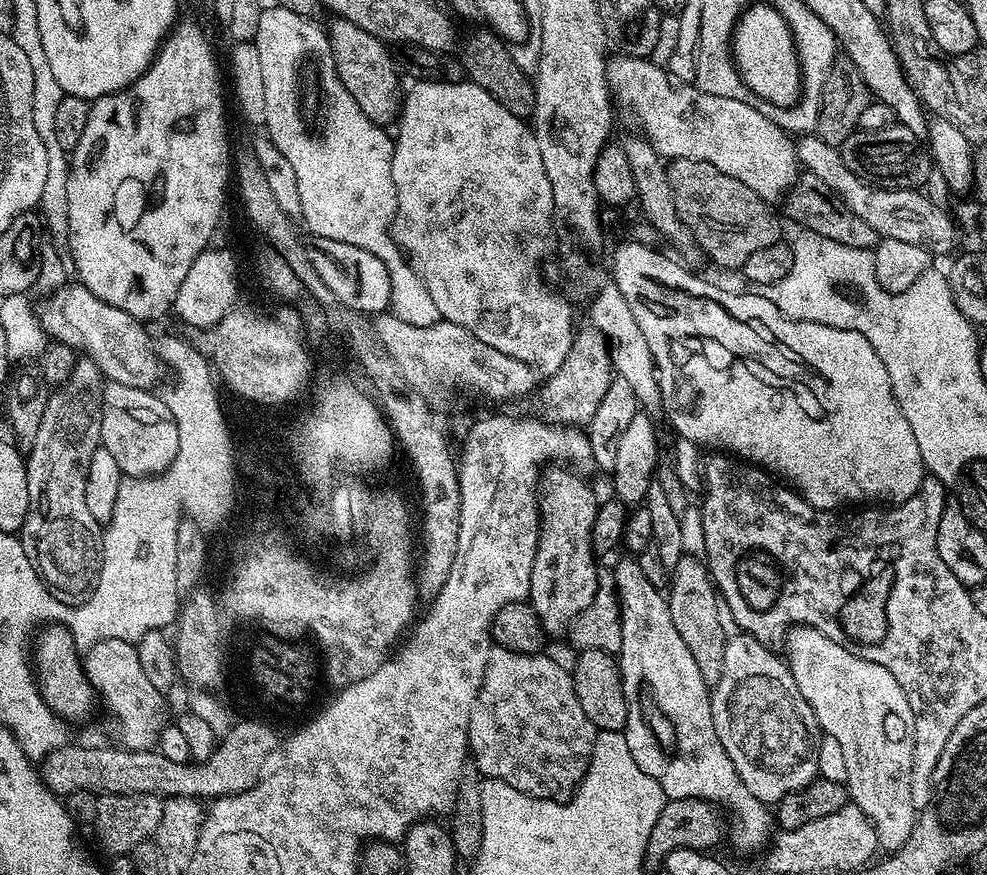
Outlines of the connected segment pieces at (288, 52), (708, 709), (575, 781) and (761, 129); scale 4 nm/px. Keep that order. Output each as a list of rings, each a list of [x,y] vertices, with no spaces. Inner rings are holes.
[[[279,6],[265,7],[258,23],[256,39],[258,62],[262,66],[262,82],[266,85],[266,114],[262,125],[269,140],[286,154],[286,162],[294,166],[294,175],[298,178],[298,202],[300,203],[299,219],[309,228],[308,232],[322,238],[337,239],[338,242],[348,242],[353,246],[369,251],[385,264],[389,272],[389,282],[392,287],[391,311],[399,316],[402,322],[410,322],[410,326],[428,328],[440,319],[438,306],[434,306],[434,298],[430,298],[430,290],[416,274],[408,261],[401,258],[402,253],[396,247],[391,235],[392,217],[396,214],[396,191],[392,177],[392,155],[394,140],[388,136],[383,127],[372,124],[366,114],[360,112],[360,107],[354,102],[346,89],[338,87],[335,79],[329,78],[324,88],[328,92],[336,91],[336,100],[328,104],[324,112],[324,133],[321,136],[311,136],[304,125],[304,116],[300,113],[300,88],[296,85],[296,64],[303,62],[307,56],[329,55],[328,38],[323,27],[319,28],[316,20],[302,18],[302,14],[294,14],[294,10],[286,10]]]
[[[628,558],[632,560],[620,560],[617,564],[614,564],[614,571],[616,574],[616,595],[620,597],[620,630],[622,636],[622,646],[620,647],[618,653],[618,663],[620,665],[620,678],[622,682],[622,690],[624,691],[624,697],[626,698],[626,710],[628,713],[626,714],[626,726],[624,727],[624,737],[626,738],[626,746],[630,746],[630,754],[634,754],[634,762],[638,762],[638,766],[642,766],[642,770],[646,770],[646,774],[650,774],[650,778],[654,778],[654,782],[658,782],[662,786],[662,790],[664,791],[665,797],[668,800],[681,800],[682,798],[686,798],[687,796],[693,796],[694,798],[698,798],[699,800],[709,800],[710,803],[723,806],[725,809],[726,807],[732,811],[732,820],[730,816],[730,823],[727,825],[726,828],[726,836],[727,839],[730,841],[732,839],[732,844],[734,847],[737,848],[740,852],[756,852],[765,847],[769,843],[770,837],[773,835],[774,832],[774,816],[773,813],[770,811],[769,805],[763,804],[761,800],[758,798],[754,798],[754,794],[750,794],[750,790],[746,790],[746,786],[741,782],[738,778],[738,770],[734,766],[734,762],[730,762],[730,758],[726,754],[726,750],[722,746],[722,742],[718,742],[718,734],[714,730],[714,718],[712,717],[712,697],[710,695],[710,685],[704,681],[702,678],[702,674],[698,674],[698,666],[694,663],[694,658],[690,655],[689,648],[686,647],[686,642],[682,642],[682,638],[678,635],[678,629],[675,628],[674,622],[670,618],[670,610],[668,609],[668,601],[666,599],[665,593],[661,591],[657,585],[651,584],[650,581],[646,578],[646,574],[642,574],[642,570],[640,569],[640,562],[639,559],[636,558]]]
[[[493,647],[491,649],[489,660],[486,662],[485,678],[478,690],[473,713],[470,714],[470,730],[468,731],[468,750],[471,759],[473,761],[476,759],[476,767],[474,768],[481,777],[488,780],[501,780],[506,782],[506,786],[514,786],[514,790],[539,800],[563,801],[565,798],[571,797],[577,786],[584,780],[584,775],[588,772],[588,763],[592,757],[592,752],[596,749],[597,735],[598,730],[592,725],[590,718],[586,718],[586,714],[582,714],[582,702],[578,702],[578,698],[574,694],[572,674],[567,667],[563,668],[558,661],[551,660],[548,654],[527,656],[526,654],[511,652],[505,648]]]
[[[616,54],[606,64],[610,95],[617,105],[620,104],[636,119],[639,131],[645,140],[654,146],[654,150],[665,161],[690,158],[698,162],[710,162],[710,166],[718,166],[722,174],[730,174],[730,178],[738,178],[742,186],[750,186],[759,196],[769,202],[783,201],[787,191],[796,182],[802,165],[796,158],[796,145],[793,137],[788,137],[774,121],[763,116],[752,104],[747,104],[740,96],[719,96],[706,94],[691,84],[677,83],[661,65],[648,58],[637,58]]]

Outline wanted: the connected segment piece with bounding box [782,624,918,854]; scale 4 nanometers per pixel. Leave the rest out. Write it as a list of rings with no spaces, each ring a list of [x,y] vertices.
[[[792,624],[784,633],[782,641],[783,655],[789,670],[802,690],[802,698],[810,702],[814,714],[820,723],[823,735],[830,735],[842,746],[843,759],[846,762],[848,795],[851,803],[861,808],[862,814],[872,824],[876,832],[877,845],[891,854],[901,848],[910,838],[912,828],[918,819],[918,810],[910,802],[910,766],[914,754],[914,710],[902,694],[902,686],[886,666],[862,658],[859,652],[853,652],[846,644],[836,638],[826,638],[822,630],[805,624]]]

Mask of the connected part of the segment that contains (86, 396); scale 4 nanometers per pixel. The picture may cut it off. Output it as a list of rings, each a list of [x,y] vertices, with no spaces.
[[[87,358],[77,359],[67,383],[51,393],[38,429],[38,438],[26,454],[30,506],[22,529],[26,554],[34,557],[40,579],[69,606],[84,603],[100,580],[102,524],[86,506],[87,472],[106,428],[105,376]]]

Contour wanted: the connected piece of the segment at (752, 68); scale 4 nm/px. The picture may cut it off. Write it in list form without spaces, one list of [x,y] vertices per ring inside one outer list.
[[[766,2],[753,3],[740,13],[736,22],[736,31],[732,37],[730,51],[734,57],[737,72],[750,93],[788,108],[797,103],[802,91],[800,62],[796,59],[796,44],[792,41],[792,32],[788,23]]]

